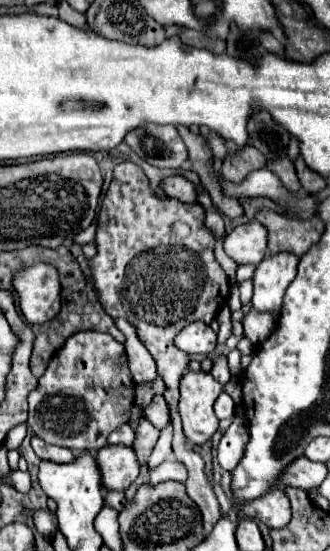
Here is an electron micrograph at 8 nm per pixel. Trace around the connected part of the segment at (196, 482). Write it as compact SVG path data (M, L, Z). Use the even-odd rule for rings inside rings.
M122 162L114 168L112 184L102 200L96 230L98 254L88 262L96 292L104 310L112 318L126 318L140 342L152 354L158 376L164 378L164 400L170 408L176 460L188 470L186 494L196 502L204 518L208 534L220 520L222 512L214 490L204 474L204 460L190 450L182 432L178 414L178 384L184 376L190 356L174 346L174 336L188 324L202 320L210 324L230 298L230 282L222 266L214 258L214 234L204 226L204 208L200 204L184 204L176 198L158 198L150 188L146 174L134 162Z

